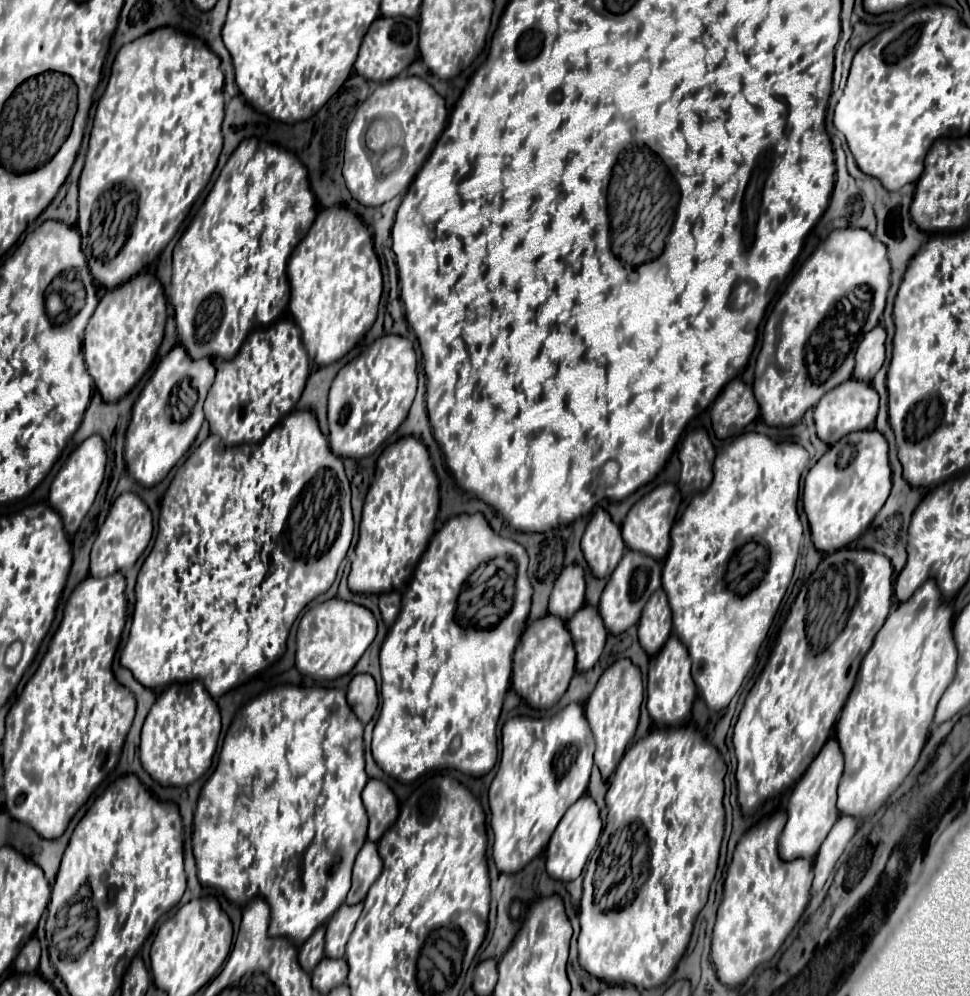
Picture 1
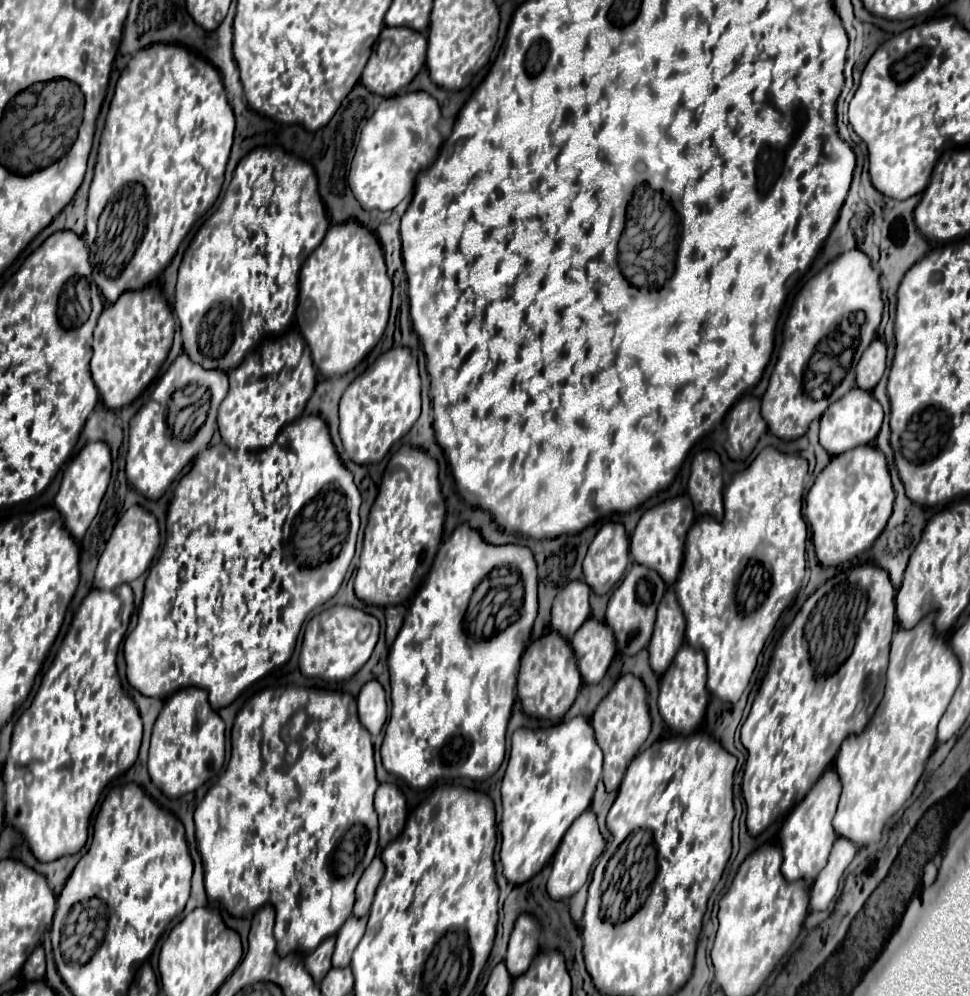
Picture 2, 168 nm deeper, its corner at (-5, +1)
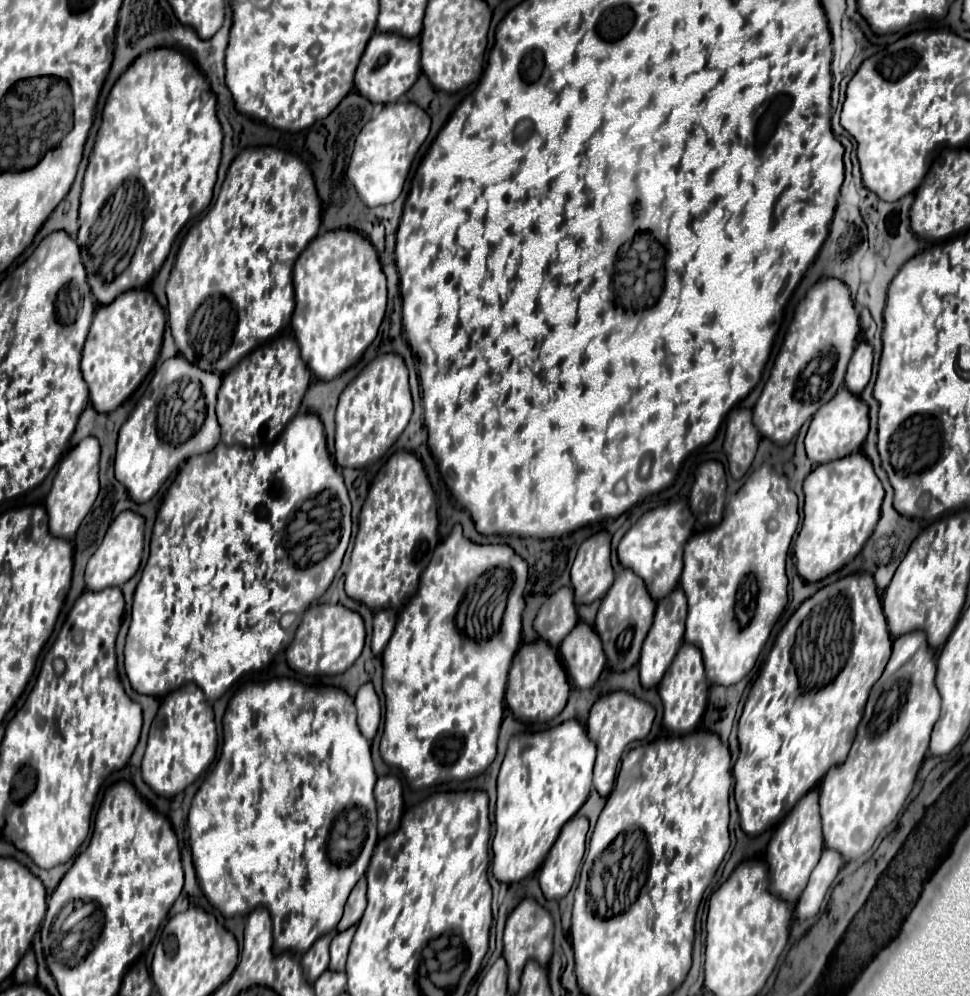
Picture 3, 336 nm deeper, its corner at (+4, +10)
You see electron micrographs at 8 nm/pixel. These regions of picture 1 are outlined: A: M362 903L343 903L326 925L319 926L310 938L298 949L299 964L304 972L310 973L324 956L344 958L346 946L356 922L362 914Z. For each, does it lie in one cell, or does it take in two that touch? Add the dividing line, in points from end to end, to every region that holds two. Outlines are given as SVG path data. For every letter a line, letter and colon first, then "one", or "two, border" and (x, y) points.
A: two, border (326, 925), (323, 948), (325, 955)

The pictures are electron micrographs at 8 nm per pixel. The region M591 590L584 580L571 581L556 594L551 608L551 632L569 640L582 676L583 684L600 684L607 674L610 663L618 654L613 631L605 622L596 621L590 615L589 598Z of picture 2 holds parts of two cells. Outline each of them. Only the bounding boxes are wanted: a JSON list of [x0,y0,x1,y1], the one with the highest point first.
[[551,580,591,640],[571,616,618,684]]

